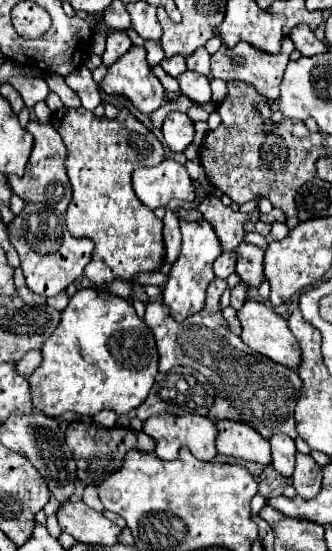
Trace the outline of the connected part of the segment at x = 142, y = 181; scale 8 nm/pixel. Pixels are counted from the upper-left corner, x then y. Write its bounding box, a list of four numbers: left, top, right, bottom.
[133,159,195,209]

